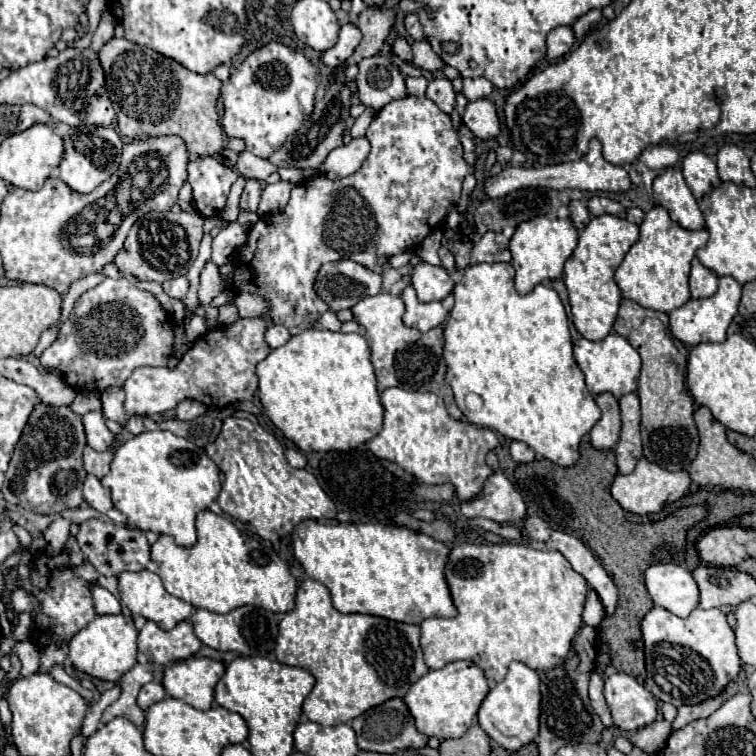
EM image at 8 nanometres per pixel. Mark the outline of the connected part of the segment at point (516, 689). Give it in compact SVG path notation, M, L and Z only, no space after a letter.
M513 662L509 666L507 676L495 684L489 694L485 696L477 720L479 726L491 736L491 740L499 746L503 746L509 752L517 752L525 744L533 742L539 734L539 714L541 714L541 680L539 674L525 666L523 662Z

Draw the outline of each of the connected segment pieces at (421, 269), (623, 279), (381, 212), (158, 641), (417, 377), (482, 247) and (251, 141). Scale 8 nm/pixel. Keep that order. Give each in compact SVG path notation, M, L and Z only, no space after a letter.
M427 262L417 264L413 268L413 278L411 278L413 288L417 290L417 298L421 302L433 302L433 300L443 300L451 294L453 282L447 274L445 268L441 266L431 266Z
M655 206L647 212L641 228L641 238L631 246L631 250L625 254L623 262L619 264L619 268L615 270L615 282L623 292L623 298L629 298L633 302L637 302L643 308L651 308L651 310L659 310L659 312L671 312L679 306L683 306L689 298L709 298L717 292L717 284L719 284L719 276L715 272L711 272L709 268L705 268L697 258L695 252L707 244L709 234L707 230L685 230L681 228L677 222L673 222L667 214L667 210L663 206Z
M407 96L389 102L377 112L365 138L371 144L371 152L357 172L341 180L327 180L319 176L313 180L319 182L319 186L311 186L311 178L295 186L283 214L279 212L275 216L261 218L249 230L247 244L235 258L239 264L239 270L233 276L235 292L253 292L267 298L271 302L271 318L277 324L287 328L307 328L329 310L313 290L321 264L337 258L349 258L375 272L383 272L383 268L377 266L383 266L389 256L415 252L419 244L445 220L445 216L455 210L463 178L475 172L475 166L467 164L463 158L463 146L449 114L441 112L429 98Z
M147 622L139 632L139 650L149 658L149 662L171 664L175 660L185 660L201 648L201 640L195 636L189 622L179 622L173 630L165 632L155 622Z
M381 292L377 296L367 296L359 304L351 308L353 320L365 326L365 338L371 348L371 362L375 368L377 376L377 388L383 392L385 388L399 386L405 390L413 392L435 392L441 396L447 404L447 410L453 418L461 420L463 412L457 408L451 386L445 382L445 372L447 372L447 362L443 358L443 328L437 326L429 332L419 332L415 328L407 328L401 320L405 312L405 304L399 296L391 296L387 292Z
M487 232L473 248L475 262L511 262L509 240L503 234Z
M269 42L251 52L229 82L221 88L223 118L221 126L227 136L245 140L247 150L259 158L269 158L285 144L289 134L297 132L313 112L313 96L317 90L317 68L299 52Z

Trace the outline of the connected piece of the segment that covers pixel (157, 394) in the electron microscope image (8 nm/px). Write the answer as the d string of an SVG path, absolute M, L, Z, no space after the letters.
M241 318L231 326L211 328L181 358L177 368L137 368L125 382L125 410L151 416L175 408L181 400L197 400L207 408L225 408L251 400L257 392L255 366L271 352L265 342L265 318Z

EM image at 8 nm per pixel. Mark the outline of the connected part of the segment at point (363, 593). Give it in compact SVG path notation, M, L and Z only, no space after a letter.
M303 520L293 530L293 554L305 568L307 576L325 584L331 592L333 606L343 612L359 612L381 616L395 622L419 626L425 618L441 616L455 618L457 608L451 598L451 590L445 578L451 548L423 532L413 532L403 526L389 524L319 524L315 520Z

